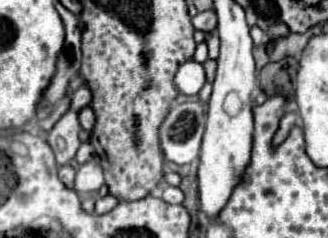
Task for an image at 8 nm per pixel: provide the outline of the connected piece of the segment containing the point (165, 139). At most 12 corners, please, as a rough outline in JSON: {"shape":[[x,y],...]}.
{"shape":[[173,105],[159,127],[163,157],[183,165],[199,157],[205,109]]}

